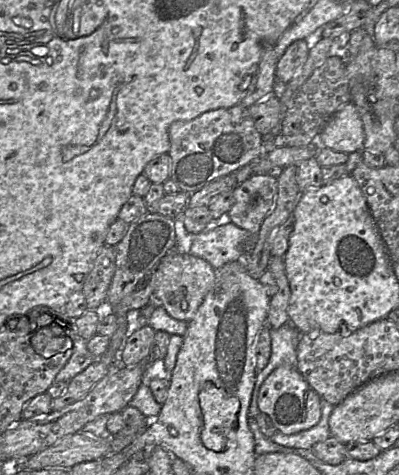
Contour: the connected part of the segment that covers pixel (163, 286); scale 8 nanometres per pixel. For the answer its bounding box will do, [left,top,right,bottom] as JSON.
[153,252,217,323]

